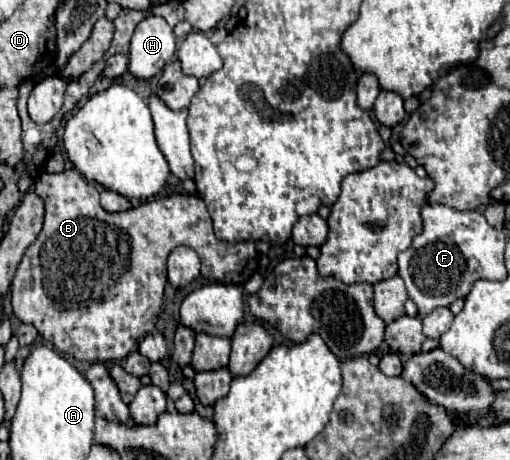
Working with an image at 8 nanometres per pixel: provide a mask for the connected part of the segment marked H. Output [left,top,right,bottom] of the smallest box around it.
[128,16,176,80]

